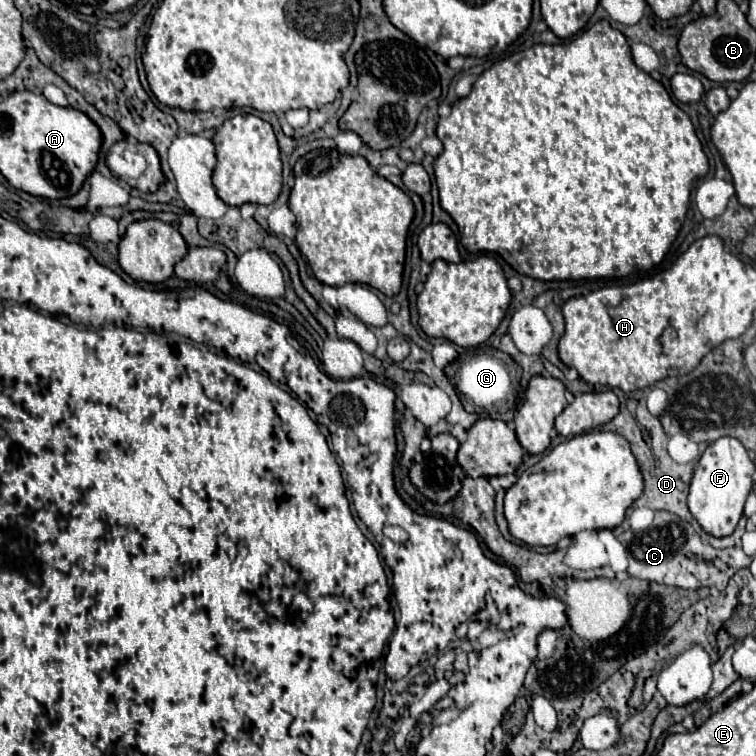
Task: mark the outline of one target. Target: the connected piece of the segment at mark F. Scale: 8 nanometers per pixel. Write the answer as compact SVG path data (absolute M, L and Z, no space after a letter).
M721 437L713 441L699 459L695 467L691 489L689 489L689 511L699 521L703 531L713 537L727 537L735 531L741 515L743 505L753 489L753 475L755 463L749 459L747 449L735 437Z

